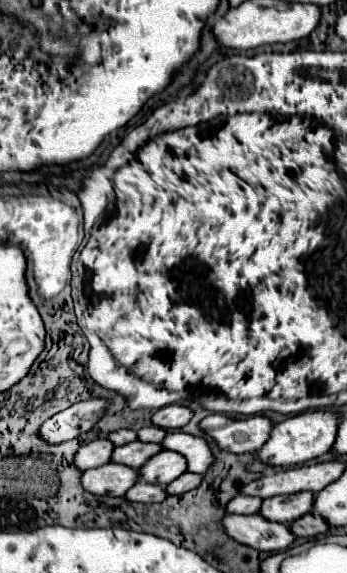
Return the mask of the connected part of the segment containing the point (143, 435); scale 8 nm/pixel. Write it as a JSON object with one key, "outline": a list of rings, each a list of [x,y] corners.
{"outline":[[[145,427],[137,431],[137,439],[143,443],[161,443],[163,437],[165,437],[165,431],[157,427]]]}

